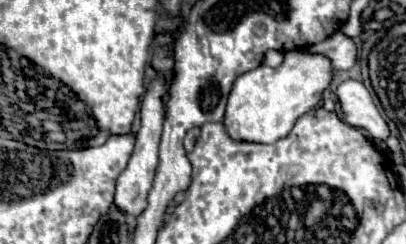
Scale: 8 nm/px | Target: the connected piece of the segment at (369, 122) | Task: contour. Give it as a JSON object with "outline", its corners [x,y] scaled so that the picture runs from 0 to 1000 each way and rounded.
{"outline":[[[852,328],[833,352],[828,393],[837,410],[847,500],[872,525],[897,525],[916,566],[951,574],[961,557],[956,508],[946,500],[941,467],[931,459],[916,385],[906,361],[882,328]]]}

